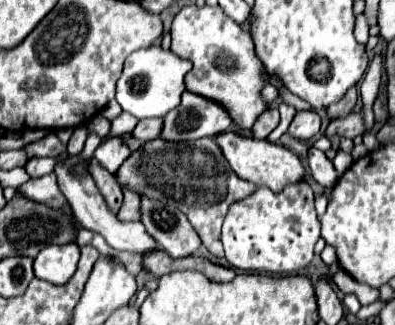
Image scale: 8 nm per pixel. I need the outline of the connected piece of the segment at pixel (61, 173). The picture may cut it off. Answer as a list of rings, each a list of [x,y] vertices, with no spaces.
[[[55,165],[55,173],[57,173],[57,181],[59,181],[59,187],[63,191],[63,195],[67,197],[71,209],[73,209],[73,217],[89,231],[93,233],[99,233],[105,237],[105,241],[115,249],[115,251],[129,251],[129,253],[143,253],[147,249],[157,249],[157,243],[147,235],[145,227],[135,221],[135,223],[121,223],[105,205],[105,199],[103,195],[99,193],[99,189],[95,187],[95,181],[87,175],[87,177],[81,177],[81,175],[71,175],[69,173],[69,167],[63,167],[63,165]]]

